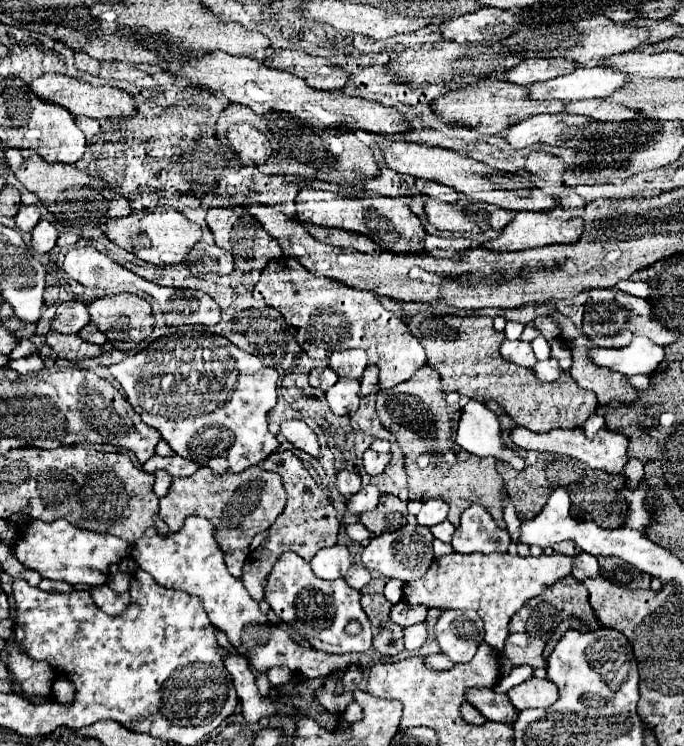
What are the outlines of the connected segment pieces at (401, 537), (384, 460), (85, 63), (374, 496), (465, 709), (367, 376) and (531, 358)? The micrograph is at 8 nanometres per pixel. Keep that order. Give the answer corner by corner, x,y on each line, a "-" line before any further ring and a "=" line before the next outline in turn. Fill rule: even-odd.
405,525
393,533
383,533
371,539
367,547
361,551
361,561
369,571
377,571
385,577
401,579
403,583
419,579
433,561
433,535
427,527
421,525
=
367,449
363,453
363,467
369,475
379,475
383,473
383,469
387,467
387,463
391,461
391,453
377,453
373,449
=
73,51
73,63
75,63
77,69
101,69
99,60
82,52
77,52
74,55
=
367,485
367,487
363,487
359,493
355,493
355,495
347,501
347,507
349,507
351,513
359,513
359,515
361,515
363,511
375,509
377,503
379,503
379,497
381,497
379,489
377,489
375,485
=
463,703
463,705
461,705
461,715
463,715
463,719
465,719
467,723
471,723
471,725
481,725
481,723
485,723
485,717
483,717
471,703
=
369,365
361,377
361,393
363,395
369,395
369,393
375,393
377,389
377,383
379,383
379,367
377,365
=
503,341
499,353
501,353
501,357
505,357
521,367
533,367
537,363
531,343
527,343
527,341

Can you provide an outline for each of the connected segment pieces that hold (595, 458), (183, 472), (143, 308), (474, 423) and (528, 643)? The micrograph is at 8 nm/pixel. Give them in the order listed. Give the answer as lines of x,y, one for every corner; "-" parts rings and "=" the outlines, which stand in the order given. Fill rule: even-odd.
515,427
511,431
511,441
521,447
521,449
533,449
533,451
547,451
547,453
559,453
559,455
569,455
573,459
579,459
587,463
593,469
601,469
607,473
625,473
625,463
627,463
627,447
629,439
623,433
611,431
607,427
599,429
599,433
589,439
581,427
575,429
551,429
547,433
533,433
525,427
=
153,455
153,457
143,465
143,469
145,469
147,473
153,473
153,471
157,471
157,469
165,469
165,471
171,473
173,477
189,477
189,475
193,475
193,473
199,469
199,465
193,463
193,461
189,461
189,459
185,459
185,457
179,457
179,455
171,455
171,457
=
119,293
119,295
107,295
103,299
97,299
89,305
91,321
99,327
99,331
105,333
109,343
115,349
129,351
137,347
145,337
149,337
155,329
155,319
151,313
151,305
145,303
145,299
131,295
131,293
=
469,399
463,407
457,429
457,445
473,455
515,455
515,467
525,467
525,459
503,443
499,417
479,399
=
563,577
549,589
545,589
541,595
533,597
533,601
527,601
513,617
509,623
509,637
505,639
503,653
513,665
531,665
533,669
537,667
547,667
547,661
543,659
543,649
553,635
551,629
557,629
557,625
567,619
567,617
579,617
583,619
591,629
599,627
599,621
595,619
595,613
591,611
589,599
587,599
587,589
583,587
581,581
575,577

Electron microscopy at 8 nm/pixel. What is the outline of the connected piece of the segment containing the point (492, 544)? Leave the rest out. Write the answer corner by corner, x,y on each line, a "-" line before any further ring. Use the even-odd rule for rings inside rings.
471,505
463,511
461,525
451,541
457,553
505,553
509,543
509,533
499,529
481,505

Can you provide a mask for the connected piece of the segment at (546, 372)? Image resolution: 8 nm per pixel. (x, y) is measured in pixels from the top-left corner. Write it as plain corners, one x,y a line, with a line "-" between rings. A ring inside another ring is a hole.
549,357
545,361
539,361
535,367
533,367
537,379
541,381
557,381
561,375
563,375
563,369
559,367
559,361
555,357

